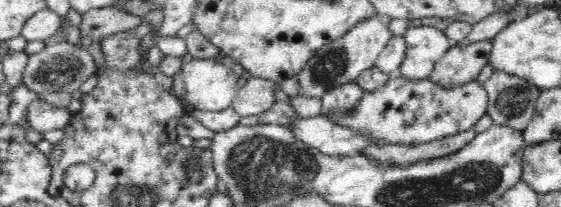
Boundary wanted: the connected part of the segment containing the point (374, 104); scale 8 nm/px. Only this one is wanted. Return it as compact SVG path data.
M391 75L388 82L378 90L366 92L357 105L343 115L334 113L329 119L347 126L362 136L386 145L420 145L449 137L473 128L487 114L487 90L476 79L446 89L430 77L406 79L402 75Z

